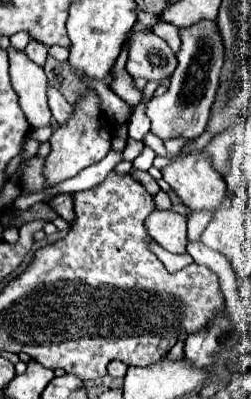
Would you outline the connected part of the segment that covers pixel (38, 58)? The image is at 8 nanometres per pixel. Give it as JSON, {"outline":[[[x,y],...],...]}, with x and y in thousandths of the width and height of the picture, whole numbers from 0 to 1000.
{"outline":[[[131,98],[108,108],[100,133],[124,153],[139,153],[147,163],[179,163],[179,143],[187,143],[187,118],[171,118],[171,108],[139,108]]]}

